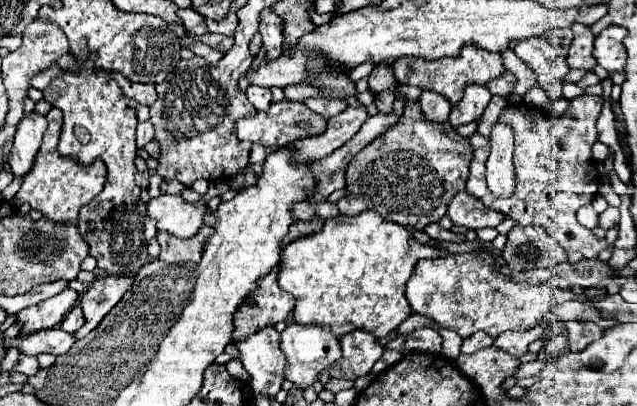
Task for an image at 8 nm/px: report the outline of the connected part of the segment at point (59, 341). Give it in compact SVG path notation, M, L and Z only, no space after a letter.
M53 328L53 330L39 330L23 336L17 344L17 350L27 356L37 356L41 352L59 356L59 354L65 354L73 344L75 344L73 334L63 332L61 328Z

